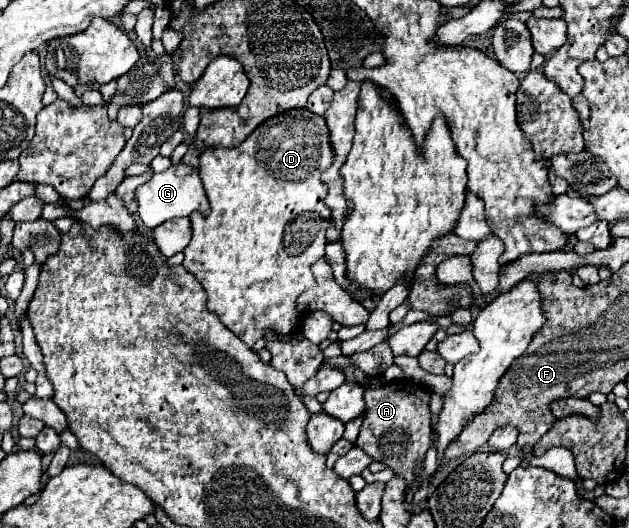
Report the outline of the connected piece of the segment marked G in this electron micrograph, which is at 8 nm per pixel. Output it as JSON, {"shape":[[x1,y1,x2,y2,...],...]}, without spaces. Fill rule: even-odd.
{"shape":[[183,163,171,165,163,173,153,173,153,177,139,187,135,199,139,205,137,213,147,229,155,229,157,225,161,225,167,219,187,217,193,211,209,213,209,201,207,201,207,195,205,195,205,189,201,185,197,169,193,169,191,165,183,165]]}

